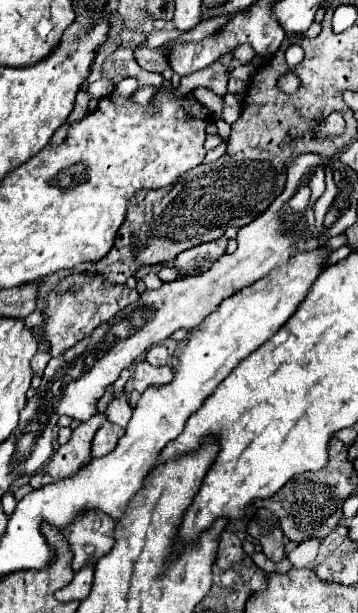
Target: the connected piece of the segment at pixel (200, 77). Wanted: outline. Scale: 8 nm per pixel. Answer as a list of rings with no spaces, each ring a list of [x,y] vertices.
[[[214,62],[212,66],[196,72],[196,74],[188,74],[180,80],[180,86],[176,90],[176,96],[184,96],[188,92],[192,92],[194,88],[210,88],[214,90],[216,94],[224,96],[226,94],[226,84],[228,84],[228,72],[230,68],[226,64],[220,64],[220,62]]]

